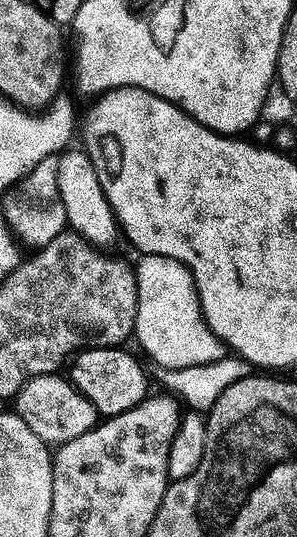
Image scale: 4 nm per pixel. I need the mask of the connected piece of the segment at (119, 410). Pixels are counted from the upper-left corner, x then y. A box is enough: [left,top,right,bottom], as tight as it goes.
[70,347,150,418]

